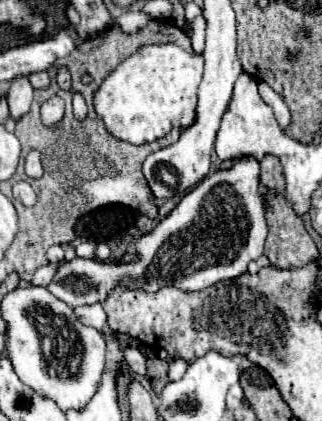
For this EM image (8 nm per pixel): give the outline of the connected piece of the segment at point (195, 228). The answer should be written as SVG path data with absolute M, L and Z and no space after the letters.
M241 156L227 170L217 170L205 176L157 226L135 240L137 260L131 262L101 262L97 258L79 258L61 262L47 290L63 300L67 306L77 308L85 304L103 302L117 286L125 290L143 290L149 294L159 292L165 286L175 286L183 292L199 292L215 286L217 282L237 278L247 272L247 264L263 254L263 234L267 236L267 224L263 216L263 200L259 194L259 162L253 156Z

